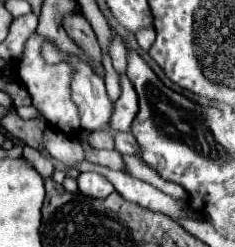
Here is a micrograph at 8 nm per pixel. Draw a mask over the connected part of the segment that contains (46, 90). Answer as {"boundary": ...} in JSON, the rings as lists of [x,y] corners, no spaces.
{"boundary":[[[39,34],[31,36],[29,42],[25,44],[25,52],[23,52],[23,58],[19,60],[17,64],[17,72],[19,72],[19,78],[21,82],[25,84],[25,88],[29,90],[31,94],[31,100],[33,100],[33,106],[45,116],[45,120],[59,132],[63,134],[77,134],[79,128],[81,128],[81,122],[79,122],[79,112],[77,112],[77,106],[73,104],[71,100],[71,76],[73,76],[73,68],[69,64],[59,64],[59,66],[49,66],[43,56],[41,56],[41,44],[43,44],[43,38]]]}

